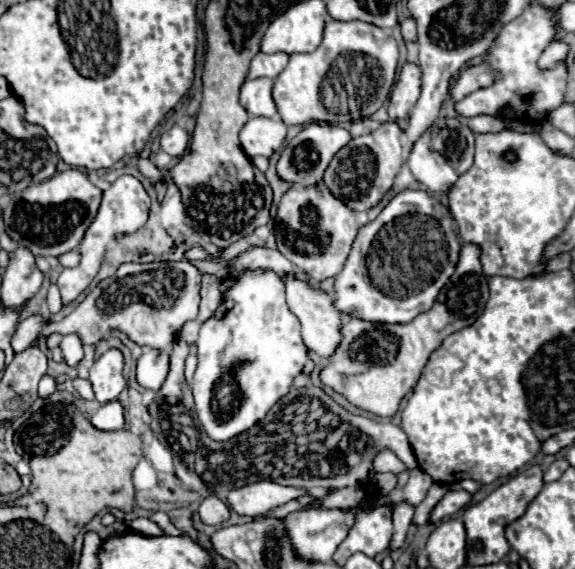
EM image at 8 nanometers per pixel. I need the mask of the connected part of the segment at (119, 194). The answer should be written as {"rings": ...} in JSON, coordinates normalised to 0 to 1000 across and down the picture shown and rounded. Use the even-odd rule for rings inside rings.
{"rings":[[[209,309],[181,341],[177,341],[177,355],[170,366],[170,376],[163,383],[163,390],[153,397],[143,425],[139,425],[139,464],[132,471],[111,471],[108,482],[101,485],[101,506],[108,517],[108,534],[122,534],[125,527],[132,527],[150,506],[153,499],[167,489],[174,464],[177,464],[177,450],[184,446],[184,432],[195,418],[209,418],[219,411],[233,411],[240,408],[261,376],[261,344],[250,334],[250,327],[233,313],[233,309]]]}

